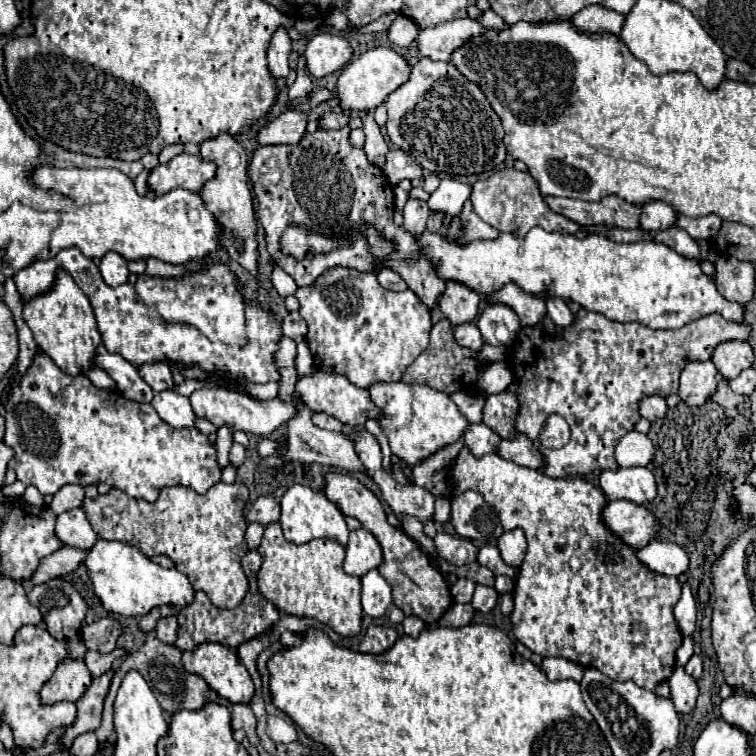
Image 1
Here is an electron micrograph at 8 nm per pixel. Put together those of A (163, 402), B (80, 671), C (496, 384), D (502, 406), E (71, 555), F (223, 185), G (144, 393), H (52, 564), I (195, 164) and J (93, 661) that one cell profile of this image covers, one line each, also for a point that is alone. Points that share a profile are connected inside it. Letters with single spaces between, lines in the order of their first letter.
A
B
C
D
E H
F
G
I
J

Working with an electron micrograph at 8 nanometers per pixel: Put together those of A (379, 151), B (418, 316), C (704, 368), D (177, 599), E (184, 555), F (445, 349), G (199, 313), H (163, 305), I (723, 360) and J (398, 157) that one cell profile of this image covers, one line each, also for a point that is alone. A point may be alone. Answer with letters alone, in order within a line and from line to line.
A
B
C
D
E
F
G H
I
J

